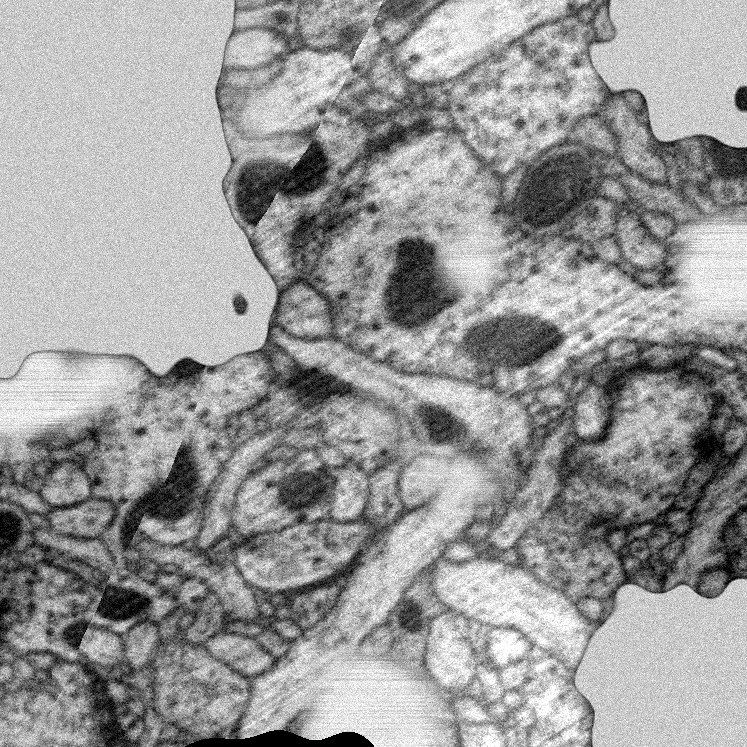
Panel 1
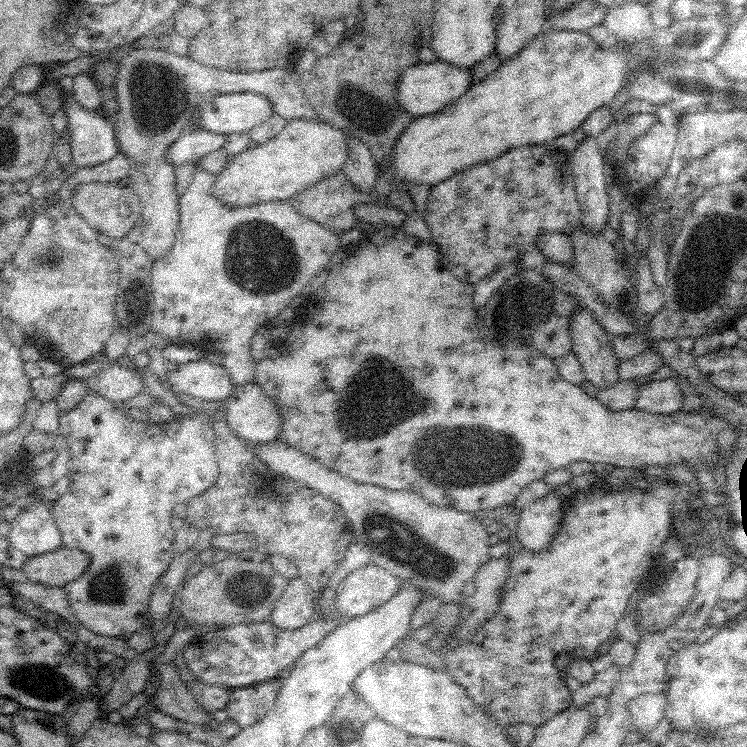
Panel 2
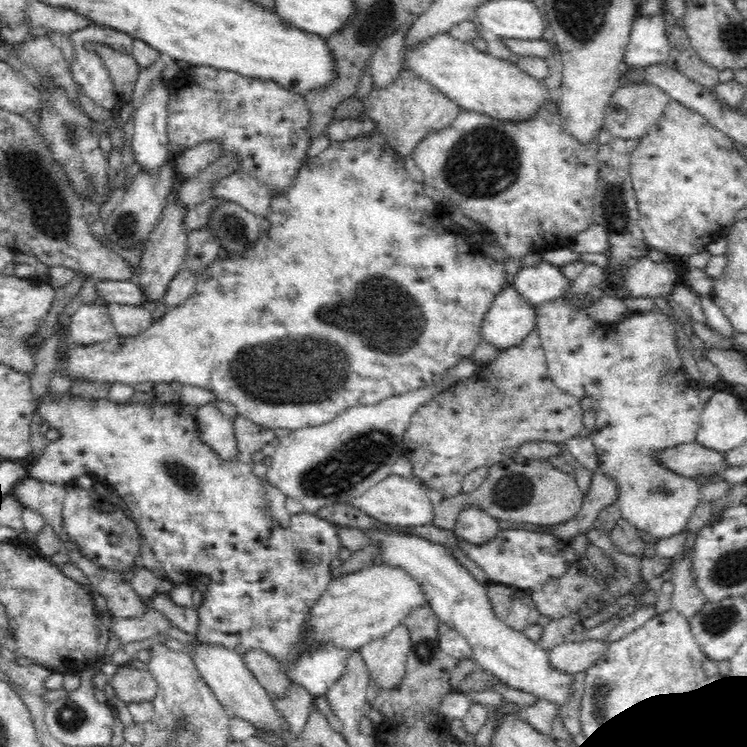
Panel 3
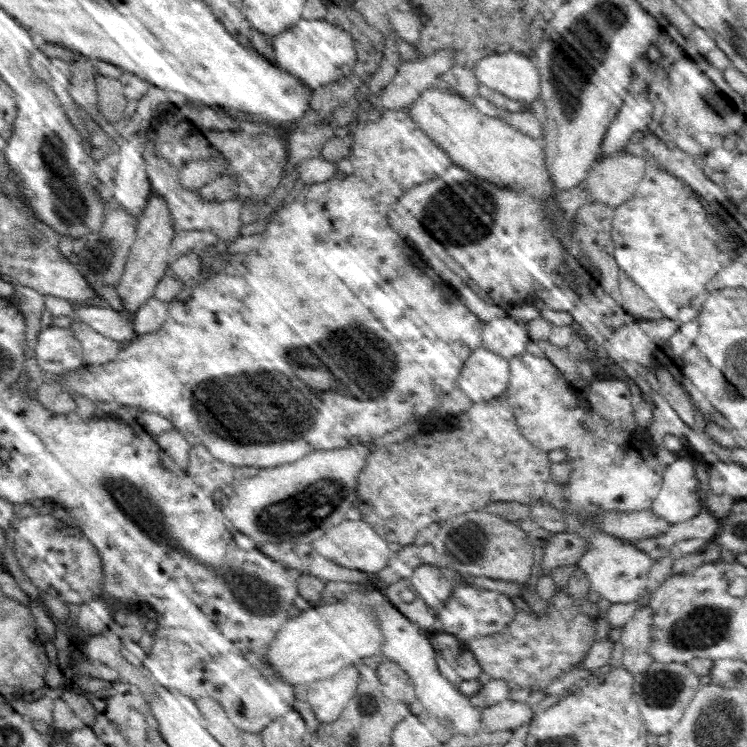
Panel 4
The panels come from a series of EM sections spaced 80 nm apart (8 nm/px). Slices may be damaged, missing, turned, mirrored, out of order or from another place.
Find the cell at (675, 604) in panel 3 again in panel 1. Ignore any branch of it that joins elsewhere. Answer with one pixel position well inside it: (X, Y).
(140, 644)

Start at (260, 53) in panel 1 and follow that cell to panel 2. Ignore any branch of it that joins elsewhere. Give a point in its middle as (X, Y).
(232, 114)

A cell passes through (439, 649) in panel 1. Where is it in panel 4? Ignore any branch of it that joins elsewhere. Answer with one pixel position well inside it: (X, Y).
(326, 699)

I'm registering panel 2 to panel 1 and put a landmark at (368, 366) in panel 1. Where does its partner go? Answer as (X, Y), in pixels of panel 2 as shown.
(321, 472)

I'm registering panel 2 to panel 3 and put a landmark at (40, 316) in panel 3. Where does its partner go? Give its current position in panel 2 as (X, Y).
(713, 386)

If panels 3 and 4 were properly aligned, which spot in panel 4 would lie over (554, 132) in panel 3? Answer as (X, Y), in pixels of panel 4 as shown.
(536, 191)

